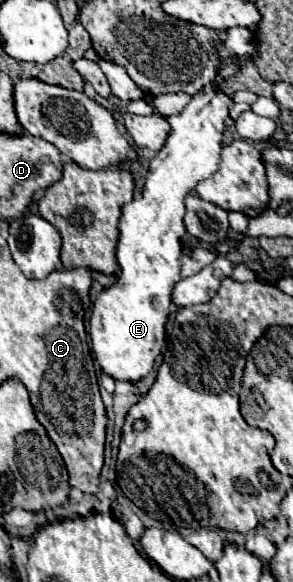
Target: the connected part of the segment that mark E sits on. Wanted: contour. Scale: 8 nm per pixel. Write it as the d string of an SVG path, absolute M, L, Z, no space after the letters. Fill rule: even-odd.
M230 27L220 33L220 43L214 45L220 65L216 79L206 83L182 113L164 117L170 125L166 145L150 161L142 197L122 207L118 223L120 237L116 247L116 261L120 273L116 283L106 287L94 301L88 321L88 335L92 351L102 371L114 379L140 381L146 377L160 355L164 345L164 325L170 313L170 293L180 281L180 239L184 237L184 199L196 187L198 181L214 175L220 163L222 133L226 129L232 97L226 91L216 91L232 75L240 71L240 61L252 61L258 57L258 33L248 27Z

